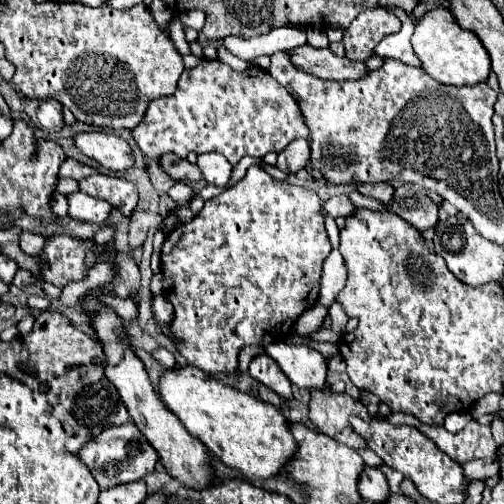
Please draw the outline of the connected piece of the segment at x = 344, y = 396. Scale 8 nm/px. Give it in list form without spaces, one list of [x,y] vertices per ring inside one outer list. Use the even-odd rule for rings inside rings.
[[[330,387],[312,389],[308,409],[310,409],[310,421],[328,437],[352,449],[366,447],[364,439],[352,431],[348,417],[358,415],[362,419],[368,419],[370,415],[366,405],[352,399],[348,393],[334,393],[330,391]]]

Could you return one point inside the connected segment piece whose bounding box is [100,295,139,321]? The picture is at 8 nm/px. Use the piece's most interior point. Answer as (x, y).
(127, 309)

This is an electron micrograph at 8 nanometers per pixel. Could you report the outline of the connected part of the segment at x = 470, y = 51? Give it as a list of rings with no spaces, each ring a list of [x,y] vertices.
[[[436,7],[430,9],[418,23],[412,35],[412,49],[422,61],[422,69],[436,81],[446,85],[476,85],[488,79],[490,59],[488,51],[482,47],[474,33],[462,31],[454,21],[450,9]]]

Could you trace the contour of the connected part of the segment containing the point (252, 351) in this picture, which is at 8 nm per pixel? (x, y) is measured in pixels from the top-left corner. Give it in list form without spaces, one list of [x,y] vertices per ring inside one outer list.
[[[251,345],[243,348],[238,356],[238,371],[247,372],[252,359],[262,353],[265,353],[265,350],[264,347],[260,345]]]

